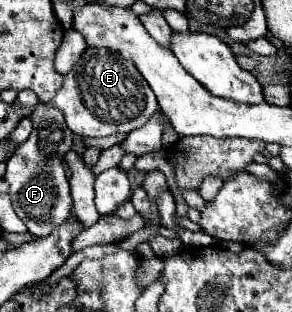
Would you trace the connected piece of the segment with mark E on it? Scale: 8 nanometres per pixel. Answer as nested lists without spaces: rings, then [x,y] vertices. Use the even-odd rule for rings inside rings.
[[[87,47],[75,67],[63,75],[63,85],[45,105],[63,113],[67,127],[81,137],[129,133],[149,121],[159,109],[157,99],[133,61],[103,47]]]

